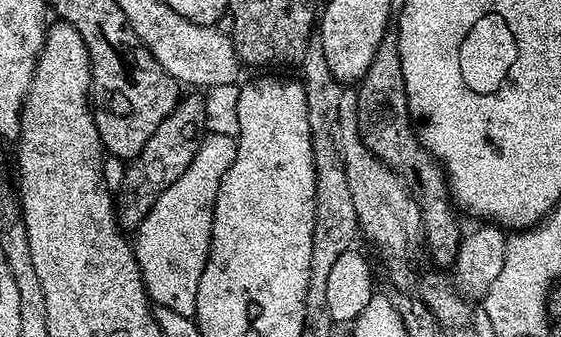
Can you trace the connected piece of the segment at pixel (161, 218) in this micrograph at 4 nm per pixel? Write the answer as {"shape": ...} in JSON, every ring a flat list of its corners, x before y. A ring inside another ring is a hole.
{"shape":[[207,134,192,165,188,165,184,174,175,183,168,185,164,193,160,193,160,201,152,205,148,217,144,217,144,221,136,228,138,240,135,238,132,243,134,256,142,270,142,280,146,282,146,293,159,307,183,313,193,313,196,309,196,289,200,285,200,273,204,273,204,265,208,261,214,206,220,193,220,181,224,173,228,173,232,161,236,161,237,148,238,141,235,137]]}

